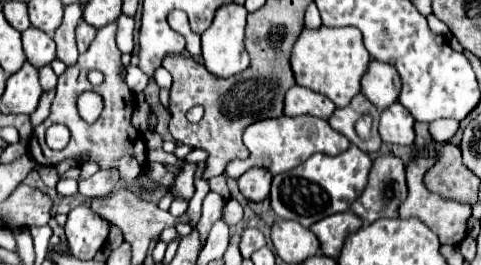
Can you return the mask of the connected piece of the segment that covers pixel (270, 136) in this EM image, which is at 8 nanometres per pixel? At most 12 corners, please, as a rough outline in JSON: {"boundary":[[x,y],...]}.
{"boundary":[[325,119],[251,123],[251,155],[228,164],[233,179],[251,167],[277,175],[313,153],[337,155],[349,139]]}

